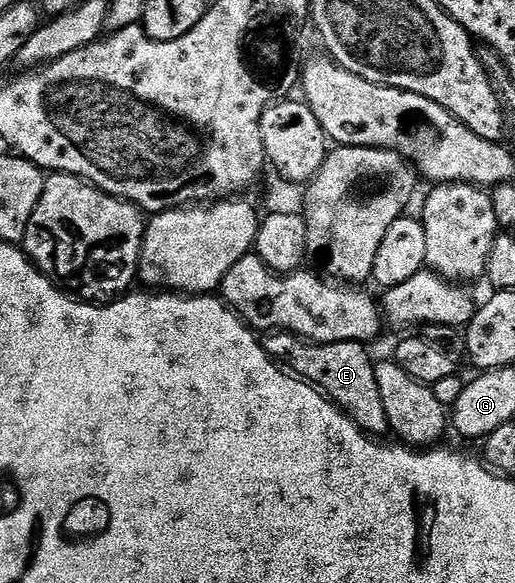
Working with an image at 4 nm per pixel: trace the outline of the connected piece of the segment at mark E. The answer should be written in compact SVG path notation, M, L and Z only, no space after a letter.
M275 331L262 339L262 348L275 360L286 359L285 366L298 378L313 383L326 398L331 399L341 411L353 419L357 427L374 437L382 437L390 431L388 413L384 413L384 401L380 401L380 389L376 385L375 360L370 359L367 344L354 341L339 343L312 343L288 331Z

